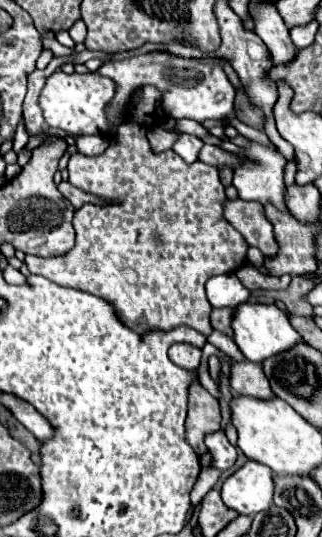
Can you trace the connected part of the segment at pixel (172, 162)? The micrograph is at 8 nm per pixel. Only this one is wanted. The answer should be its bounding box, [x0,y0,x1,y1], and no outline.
[25,120,249,334]

